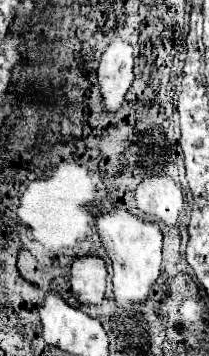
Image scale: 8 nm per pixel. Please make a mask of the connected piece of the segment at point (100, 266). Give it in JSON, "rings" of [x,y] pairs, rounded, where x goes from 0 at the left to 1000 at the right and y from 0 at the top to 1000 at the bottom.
{"rings":[[[383,722],[344,739],[344,823],[373,851],[478,857],[507,812],[507,739],[478,722]]]}

